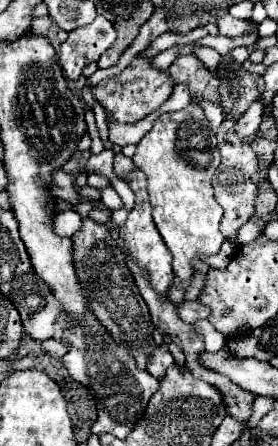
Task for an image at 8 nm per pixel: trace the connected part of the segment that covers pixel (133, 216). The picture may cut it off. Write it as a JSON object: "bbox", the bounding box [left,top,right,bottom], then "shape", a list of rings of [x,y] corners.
{"bbox":[119,168,173,294],"shape":[[[135,168],[131,172],[125,174],[125,182],[131,186],[131,190],[135,192],[135,206],[131,208],[129,216],[127,216],[127,222],[119,228],[119,234],[121,238],[125,240],[125,248],[133,254],[133,258],[137,258],[137,262],[141,264],[143,270],[149,272],[151,276],[151,282],[153,282],[153,288],[159,292],[159,294],[167,294],[171,282],[173,282],[173,270],[171,270],[171,254],[169,254],[169,248],[165,246],[161,234],[157,234],[157,228],[153,226],[153,218],[151,218],[151,206],[149,206],[149,198],[147,198],[147,176]]]}

